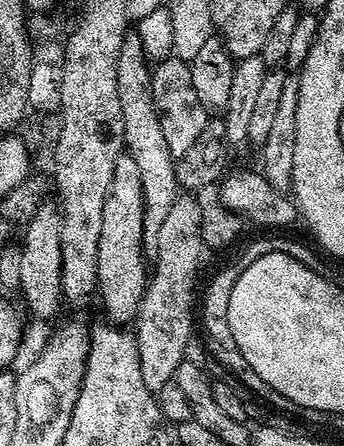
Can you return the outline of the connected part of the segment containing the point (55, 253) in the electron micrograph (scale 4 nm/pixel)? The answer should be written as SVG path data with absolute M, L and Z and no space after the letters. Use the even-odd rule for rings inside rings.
M54 204L39 206L35 216L26 222L21 239L21 279L18 292L23 293L27 309L39 321L47 321L59 309L63 294L61 287L61 235L59 213ZM52 205L52 206L51 206ZM27 229L27 230L26 230Z

